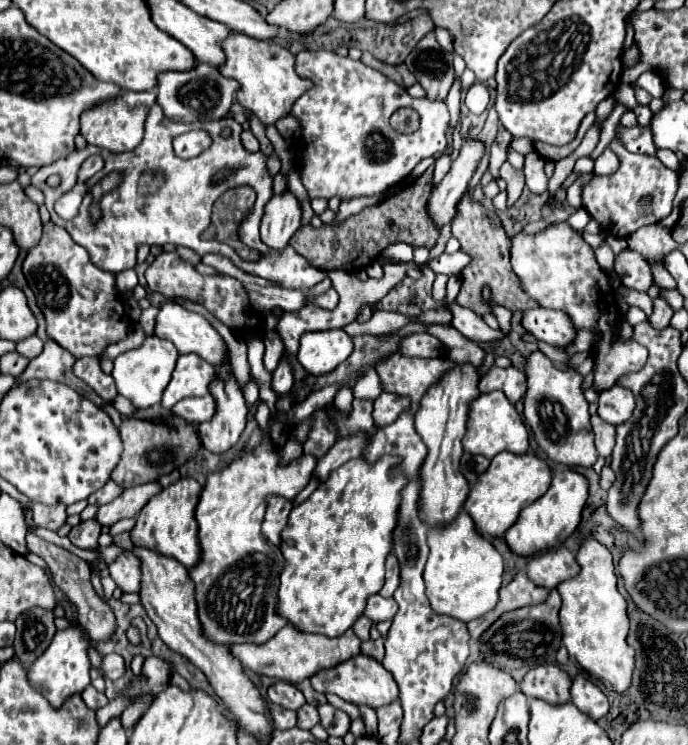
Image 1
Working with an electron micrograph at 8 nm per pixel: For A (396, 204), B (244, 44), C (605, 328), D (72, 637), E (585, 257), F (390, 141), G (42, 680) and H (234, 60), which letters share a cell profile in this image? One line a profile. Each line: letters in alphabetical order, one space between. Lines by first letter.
A
B H
C E
D G
F

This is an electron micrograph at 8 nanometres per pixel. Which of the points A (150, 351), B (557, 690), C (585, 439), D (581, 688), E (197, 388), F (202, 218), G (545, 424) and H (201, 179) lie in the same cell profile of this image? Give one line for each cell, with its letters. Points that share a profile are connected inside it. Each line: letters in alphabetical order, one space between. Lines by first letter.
A
B
C G
D
E
F H

